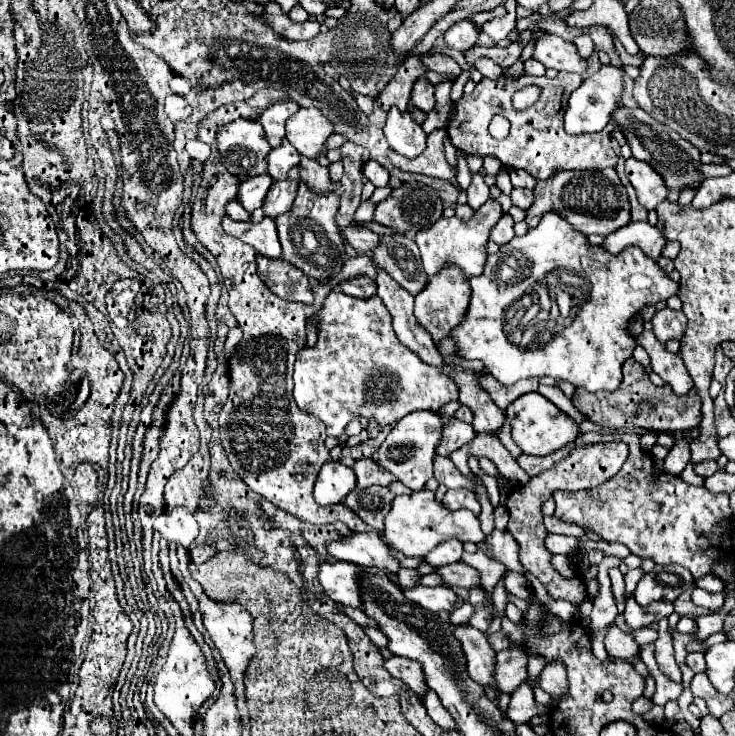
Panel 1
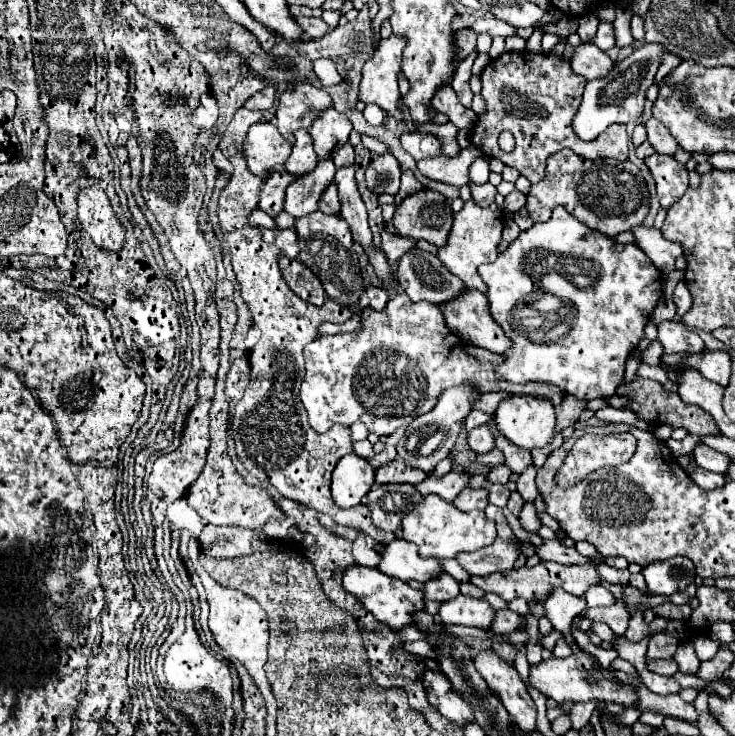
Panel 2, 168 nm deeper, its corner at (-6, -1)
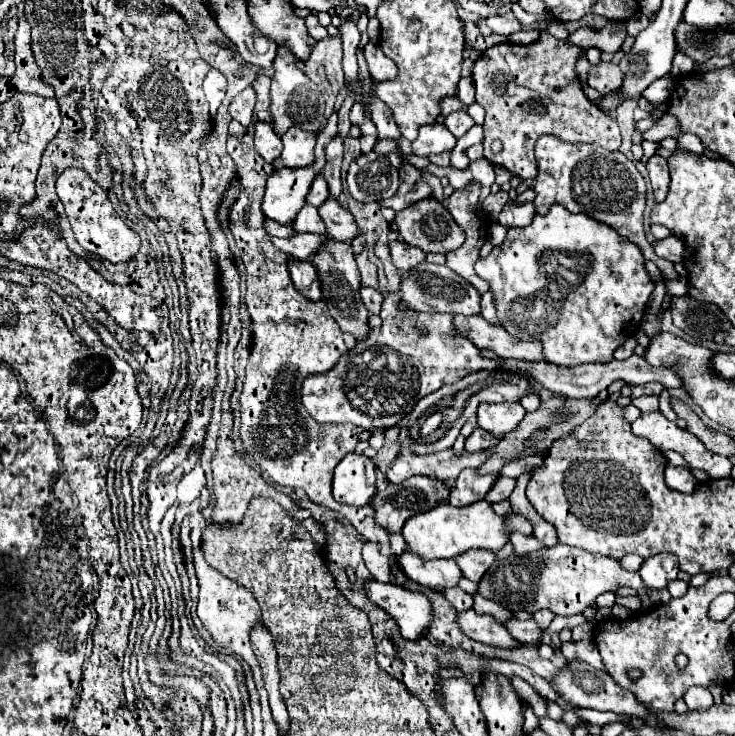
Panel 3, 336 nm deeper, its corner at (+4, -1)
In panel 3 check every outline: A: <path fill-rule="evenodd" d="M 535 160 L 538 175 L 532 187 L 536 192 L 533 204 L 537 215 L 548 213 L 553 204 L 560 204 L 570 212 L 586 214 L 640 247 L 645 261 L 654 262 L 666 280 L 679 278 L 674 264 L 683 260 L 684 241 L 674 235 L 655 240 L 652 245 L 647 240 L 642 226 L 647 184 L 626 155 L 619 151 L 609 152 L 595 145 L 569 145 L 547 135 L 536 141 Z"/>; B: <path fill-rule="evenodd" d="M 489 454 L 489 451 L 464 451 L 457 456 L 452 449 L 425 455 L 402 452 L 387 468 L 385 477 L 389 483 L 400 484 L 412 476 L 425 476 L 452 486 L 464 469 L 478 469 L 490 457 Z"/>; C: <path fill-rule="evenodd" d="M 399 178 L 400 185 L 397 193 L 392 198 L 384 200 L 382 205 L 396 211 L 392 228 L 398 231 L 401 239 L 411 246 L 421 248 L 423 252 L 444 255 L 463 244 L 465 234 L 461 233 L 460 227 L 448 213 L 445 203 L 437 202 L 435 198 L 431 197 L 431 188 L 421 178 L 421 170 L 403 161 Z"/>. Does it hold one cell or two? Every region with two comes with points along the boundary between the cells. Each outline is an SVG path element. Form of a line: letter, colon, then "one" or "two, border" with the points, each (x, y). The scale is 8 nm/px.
A: two, border (652, 245), (651, 248), (658, 256), (668, 259), (673, 264)
B: one
C: two, border (430, 197), (414, 201), (396, 211)

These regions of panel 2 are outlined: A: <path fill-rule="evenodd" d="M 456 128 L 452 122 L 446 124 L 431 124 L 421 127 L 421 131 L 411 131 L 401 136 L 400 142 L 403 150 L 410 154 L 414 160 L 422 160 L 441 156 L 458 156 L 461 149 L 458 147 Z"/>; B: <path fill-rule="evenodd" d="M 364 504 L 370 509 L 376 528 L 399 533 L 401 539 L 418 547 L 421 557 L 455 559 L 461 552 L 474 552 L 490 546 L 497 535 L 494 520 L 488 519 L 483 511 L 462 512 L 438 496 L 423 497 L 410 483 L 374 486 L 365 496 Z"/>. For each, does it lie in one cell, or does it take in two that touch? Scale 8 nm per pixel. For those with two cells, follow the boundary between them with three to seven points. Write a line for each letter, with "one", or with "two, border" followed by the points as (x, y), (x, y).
A: two, border (420, 132), (429, 131), (433, 133), (441, 142), (441, 153)
B: two, border (423, 497), (401, 519), (399, 533)

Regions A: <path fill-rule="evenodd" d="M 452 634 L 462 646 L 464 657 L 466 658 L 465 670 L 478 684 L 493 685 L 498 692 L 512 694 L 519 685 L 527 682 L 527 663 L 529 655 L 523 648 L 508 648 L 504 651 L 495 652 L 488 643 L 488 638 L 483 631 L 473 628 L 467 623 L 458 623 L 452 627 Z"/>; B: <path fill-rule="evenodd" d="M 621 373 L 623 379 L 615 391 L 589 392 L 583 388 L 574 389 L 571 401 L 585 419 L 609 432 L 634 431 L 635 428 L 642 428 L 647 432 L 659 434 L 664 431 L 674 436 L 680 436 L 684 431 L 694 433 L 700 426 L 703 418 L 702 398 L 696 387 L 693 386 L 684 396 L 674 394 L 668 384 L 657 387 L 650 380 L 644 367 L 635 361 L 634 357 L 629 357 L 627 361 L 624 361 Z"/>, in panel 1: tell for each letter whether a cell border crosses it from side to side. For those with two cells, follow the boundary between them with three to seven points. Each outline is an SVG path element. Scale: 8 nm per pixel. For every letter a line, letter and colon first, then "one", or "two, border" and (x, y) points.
A: two, border (496, 652), (492, 669), (494, 686)
B: one

